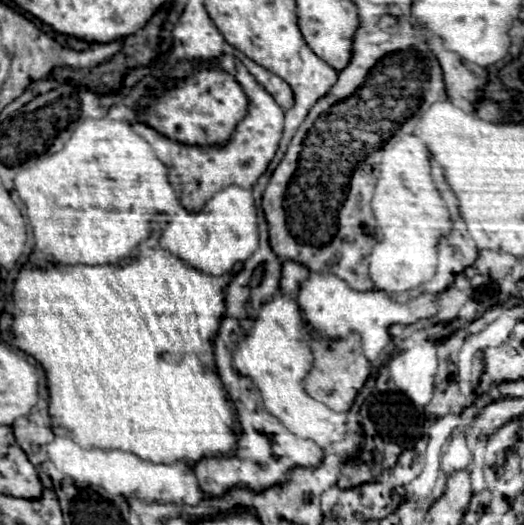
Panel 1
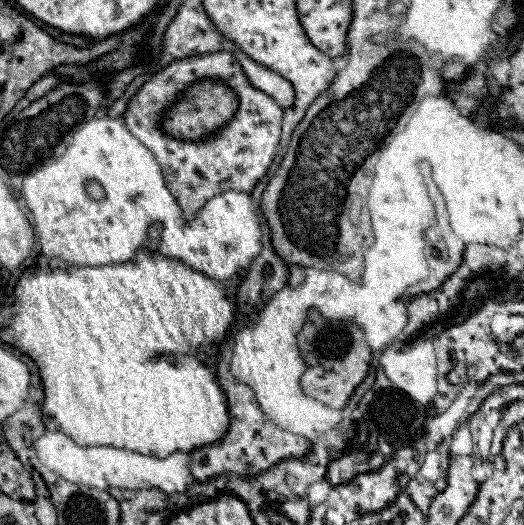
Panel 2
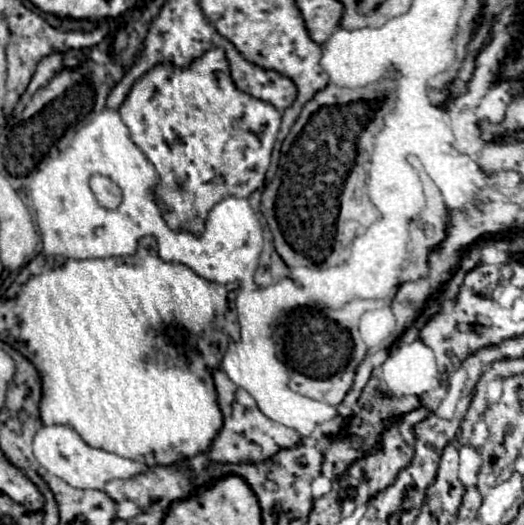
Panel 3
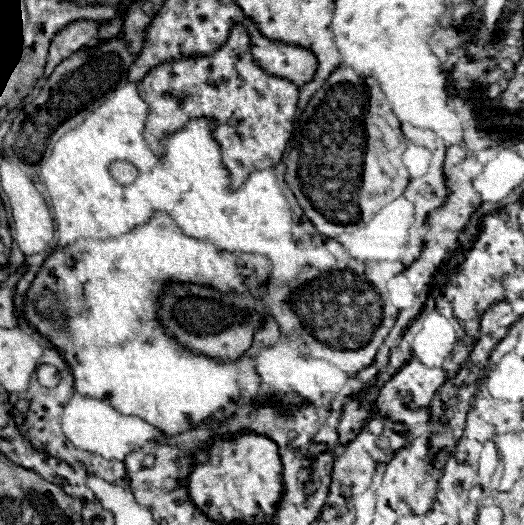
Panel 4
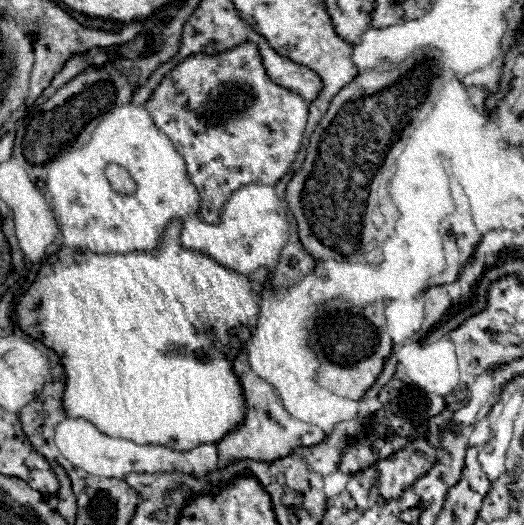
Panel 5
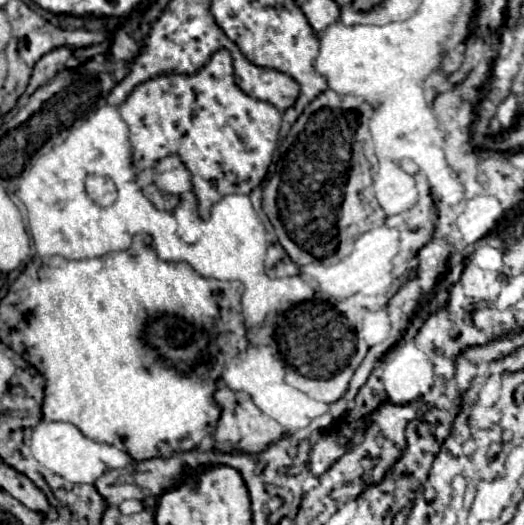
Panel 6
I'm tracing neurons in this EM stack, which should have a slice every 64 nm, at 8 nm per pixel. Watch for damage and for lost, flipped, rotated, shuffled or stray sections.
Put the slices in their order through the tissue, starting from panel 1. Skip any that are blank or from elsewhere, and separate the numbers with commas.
1, 2, 5, 3, 6, 4

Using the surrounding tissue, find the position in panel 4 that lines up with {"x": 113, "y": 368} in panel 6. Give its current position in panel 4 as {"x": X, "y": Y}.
{"x": 142, "y": 347}

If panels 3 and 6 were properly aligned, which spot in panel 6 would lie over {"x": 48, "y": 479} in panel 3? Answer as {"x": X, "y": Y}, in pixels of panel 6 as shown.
{"x": 46, "y": 476}

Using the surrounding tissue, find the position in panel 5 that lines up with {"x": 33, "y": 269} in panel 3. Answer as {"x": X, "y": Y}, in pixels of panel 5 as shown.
{"x": 54, "y": 262}

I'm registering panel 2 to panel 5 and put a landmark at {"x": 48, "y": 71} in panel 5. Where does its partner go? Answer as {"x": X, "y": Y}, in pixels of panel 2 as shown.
{"x": 22, "y": 81}

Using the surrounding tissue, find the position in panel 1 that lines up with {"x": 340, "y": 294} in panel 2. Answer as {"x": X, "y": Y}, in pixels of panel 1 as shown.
{"x": 335, "y": 295}

